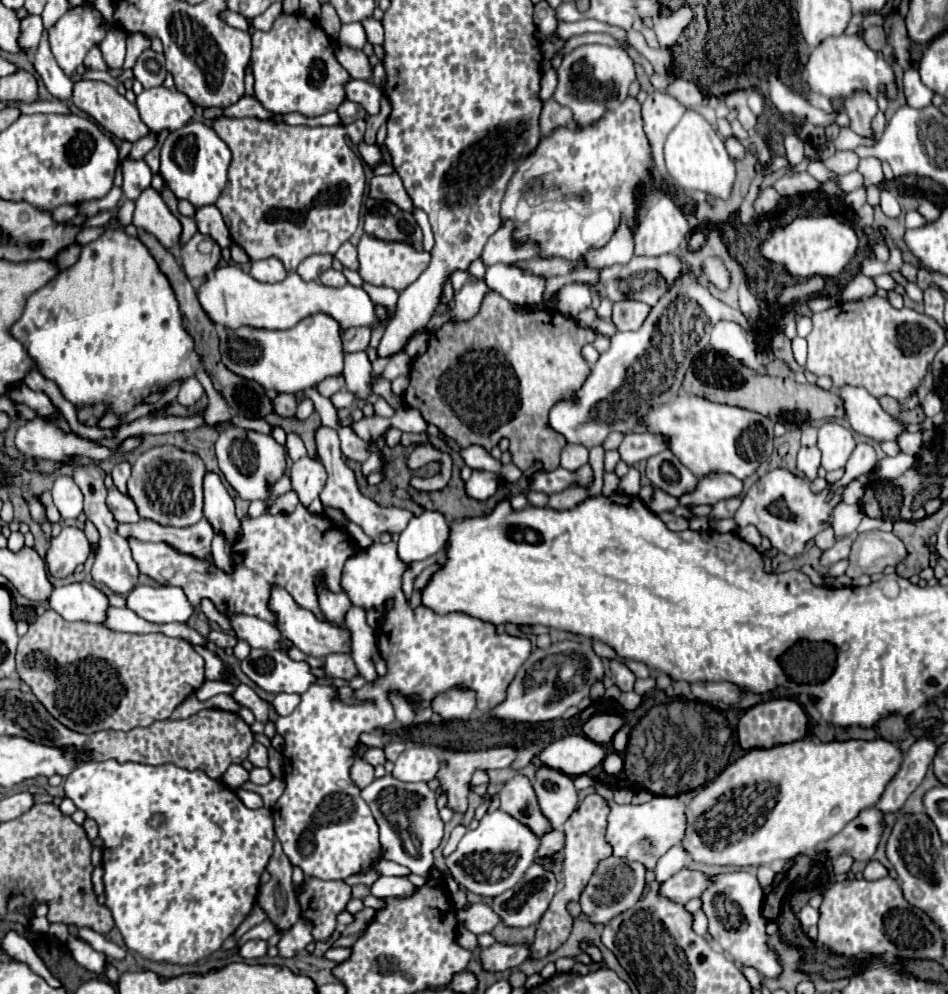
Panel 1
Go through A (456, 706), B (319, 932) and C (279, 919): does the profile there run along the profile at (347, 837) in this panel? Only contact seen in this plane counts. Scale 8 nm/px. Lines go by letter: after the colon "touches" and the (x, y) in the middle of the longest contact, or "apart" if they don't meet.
A: touches (461, 690)
B: touches (322, 878)
C: touches (284, 852)

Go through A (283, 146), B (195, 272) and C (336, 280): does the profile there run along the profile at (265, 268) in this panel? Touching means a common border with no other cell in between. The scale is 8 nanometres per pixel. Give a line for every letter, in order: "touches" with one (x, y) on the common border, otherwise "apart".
A: touches (275, 258)
B: apart
C: apart

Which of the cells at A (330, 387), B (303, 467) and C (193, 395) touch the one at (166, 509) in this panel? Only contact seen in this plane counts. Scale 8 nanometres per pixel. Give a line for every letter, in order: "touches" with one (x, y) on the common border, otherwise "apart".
A: apart
B: apart
C: apart

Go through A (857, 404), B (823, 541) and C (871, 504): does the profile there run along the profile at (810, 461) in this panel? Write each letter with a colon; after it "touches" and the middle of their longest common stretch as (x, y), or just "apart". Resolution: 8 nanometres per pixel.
A: apart
B: apart
C: apart

